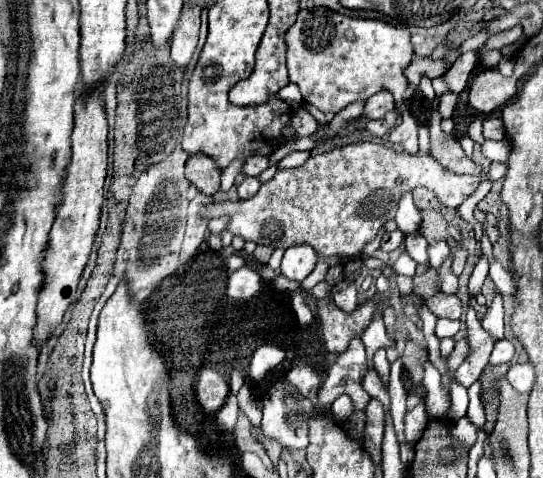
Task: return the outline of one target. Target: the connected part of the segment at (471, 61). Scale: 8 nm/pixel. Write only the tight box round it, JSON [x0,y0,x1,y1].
[434,51,478,99]

